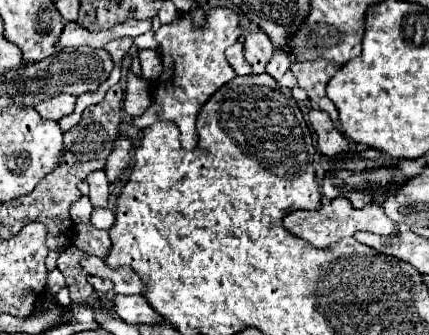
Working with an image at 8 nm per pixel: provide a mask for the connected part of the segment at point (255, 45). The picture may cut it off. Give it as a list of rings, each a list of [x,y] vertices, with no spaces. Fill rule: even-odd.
[[[253,28],[245,36],[245,58],[253,66],[253,74],[265,72],[265,66],[271,62],[273,52],[275,52],[275,46],[259,28]]]

